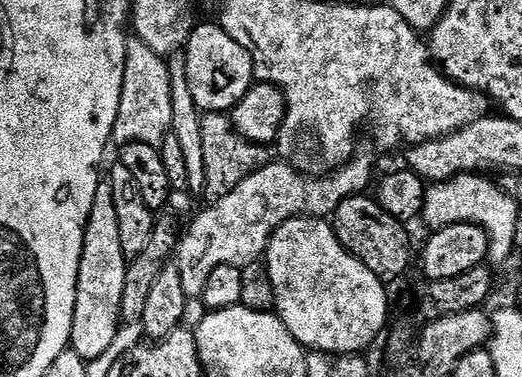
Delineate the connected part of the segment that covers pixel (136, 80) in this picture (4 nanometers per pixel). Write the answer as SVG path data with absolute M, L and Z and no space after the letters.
M130 37L126 49L126 69L123 71L122 99L119 102L113 142L117 146L128 143L159 147L171 132L173 110L170 100L170 73L163 56L152 51L144 41Z

